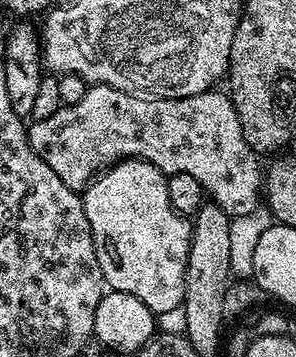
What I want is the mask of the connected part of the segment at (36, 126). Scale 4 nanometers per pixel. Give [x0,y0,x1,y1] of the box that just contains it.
[27,85,265,217]

